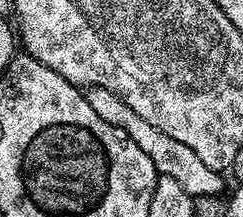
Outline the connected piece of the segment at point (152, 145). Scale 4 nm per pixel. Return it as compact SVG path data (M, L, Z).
M89 88L86 95L90 107L96 111L98 118L102 118L102 122L110 122L110 126L114 126L118 130L126 130L126 134L130 134L130 138L134 138L136 145L145 154L150 154L150 162L154 162L157 173L166 178L175 178L185 188L186 194L195 198L197 196L218 196L225 191L223 189L225 177L222 173L218 170L210 170L210 166L206 166L206 162L202 162L202 158L198 158L198 154L194 154L194 150L190 150L190 146L170 138L170 134L162 134L162 130L158 130L158 126L150 126L150 122L146 122L146 118L134 114L134 110L130 110L130 106L126 106L126 102L122 102L122 98L118 98L118 94L105 88Z

